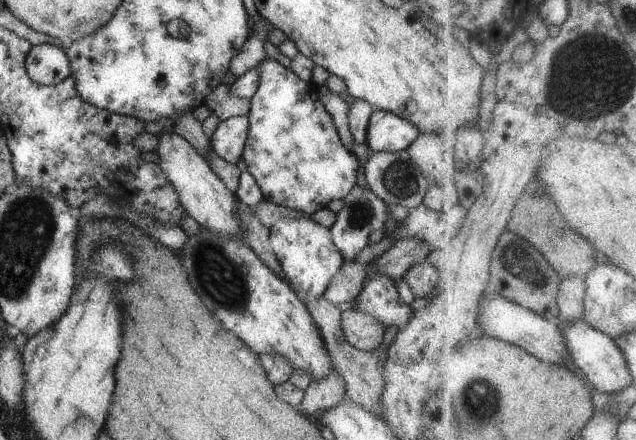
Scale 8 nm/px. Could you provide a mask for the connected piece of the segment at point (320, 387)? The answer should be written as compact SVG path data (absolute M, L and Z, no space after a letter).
M333 368L325 379L312 381L303 391L299 410L310 420L318 422L320 413L336 406L342 400L345 393L345 380Z

